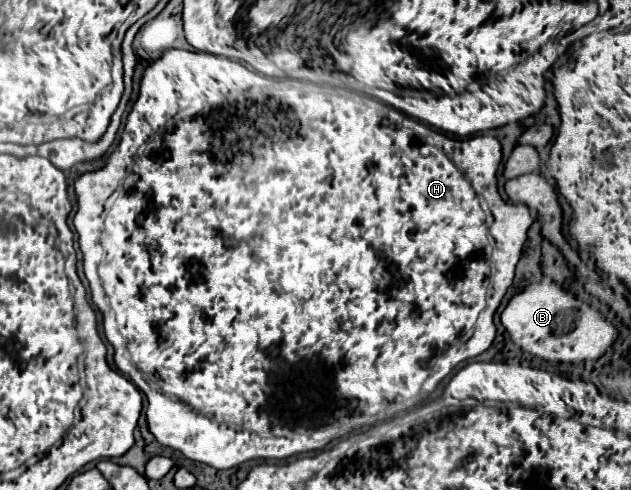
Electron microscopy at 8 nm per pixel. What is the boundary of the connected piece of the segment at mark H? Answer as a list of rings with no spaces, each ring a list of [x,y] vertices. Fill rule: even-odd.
[[[174,48],[166,50],[164,56],[160,60],[156,60],[154,64],[150,64],[146,68],[144,76],[142,76],[140,96],[134,102],[132,112],[126,118],[126,126],[124,126],[120,144],[114,148],[114,152],[110,156],[106,156],[102,168],[86,172],[74,182],[76,196],[78,196],[78,212],[74,216],[74,228],[78,232],[80,250],[84,254],[84,274],[88,278],[88,282],[90,282],[92,302],[104,314],[104,334],[108,336],[108,342],[114,346],[116,368],[122,374],[130,376],[130,380],[148,398],[148,410],[146,410],[148,428],[156,436],[156,440],[160,444],[172,448],[172,450],[182,452],[190,460],[196,460],[196,462],[202,462],[202,464],[208,464],[208,466],[214,466],[214,468],[220,468],[220,470],[234,468],[234,466],[238,466],[238,464],[242,464],[246,460],[254,460],[254,458],[278,458],[278,460],[282,460],[282,458],[290,458],[294,454],[320,450],[328,442],[348,434],[350,430],[356,430],[360,426],[372,426],[376,422],[384,422],[384,420],[388,420],[388,418],[392,418],[392,416],[396,416],[400,412],[410,410],[412,406],[422,402],[426,398],[426,394],[430,394],[460,362],[464,362],[468,358],[474,358],[474,356],[482,354],[484,350],[488,350],[492,340],[496,338],[494,314],[496,314],[506,290],[510,288],[510,284],[514,280],[514,268],[516,268],[516,264],[520,260],[520,254],[522,254],[522,248],[524,248],[524,242],[526,242],[526,232],[534,222],[534,212],[526,204],[510,204],[500,196],[500,190],[498,190],[500,164],[502,164],[502,146],[494,136],[450,138],[446,134],[430,130],[428,126],[408,118],[406,114],[394,110],[392,106],[388,106],[384,102],[376,102],[376,98],[370,98],[370,96],[346,90],[346,88],[332,88],[332,86],[316,88],[310,82],[300,82],[300,80],[292,80],[292,78],[282,78],[282,80],[266,78],[262,74],[254,74],[252,70],[248,70],[244,64],[240,64],[236,60],[228,60],[228,58],[220,58],[220,56],[212,56],[212,54],[202,54],[202,52],[190,52],[190,50],[174,50]],[[442,354],[446,354],[446,362],[430,362],[432,358],[438,358]]]

